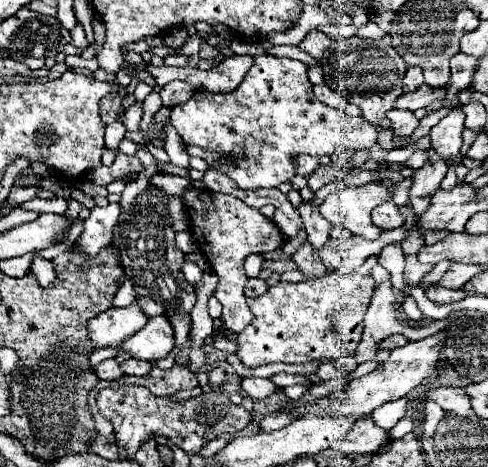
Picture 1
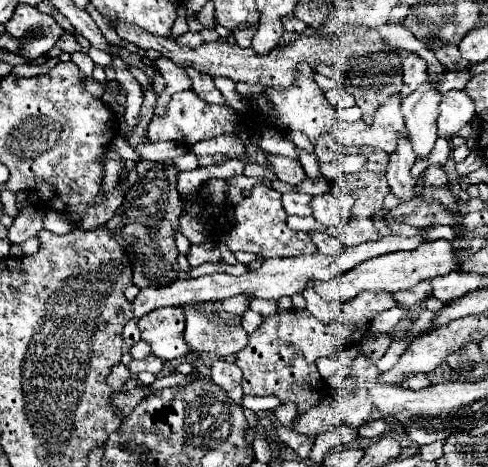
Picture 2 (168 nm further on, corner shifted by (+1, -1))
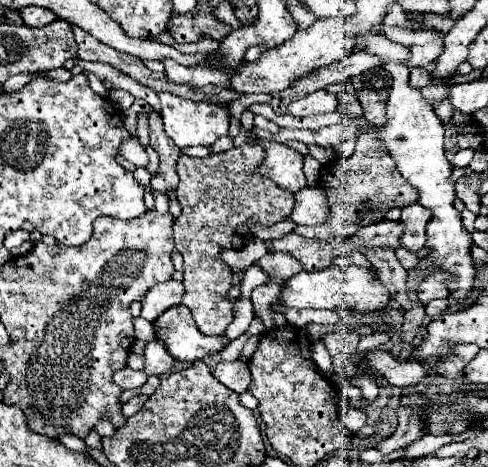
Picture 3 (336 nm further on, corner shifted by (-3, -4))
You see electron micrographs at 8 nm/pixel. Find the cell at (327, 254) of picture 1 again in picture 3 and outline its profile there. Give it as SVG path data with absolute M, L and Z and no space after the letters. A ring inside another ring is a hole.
M164 281L164 283L158 283L154 285L148 293L146 293L146 299L144 299L144 305L142 305L142 317L146 321L156 321L166 309L178 305L182 301L182 295L184 295L184 287L180 281Z

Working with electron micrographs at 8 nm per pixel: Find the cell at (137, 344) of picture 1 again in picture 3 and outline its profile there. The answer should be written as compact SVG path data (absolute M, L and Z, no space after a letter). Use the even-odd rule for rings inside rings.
M184 305L164 311L152 325L156 337L160 337L168 351L182 363L194 363L208 355L220 353L228 345L224 335L204 335Z

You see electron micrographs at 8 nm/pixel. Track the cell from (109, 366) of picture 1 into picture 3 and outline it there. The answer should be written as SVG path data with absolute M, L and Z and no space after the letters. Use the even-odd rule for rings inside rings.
M124 367L114 373L114 383L120 389L138 389L146 383L146 379L148 379L148 375L144 371L134 371L130 367Z

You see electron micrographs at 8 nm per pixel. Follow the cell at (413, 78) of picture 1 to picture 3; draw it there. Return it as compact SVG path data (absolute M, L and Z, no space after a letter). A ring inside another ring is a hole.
M412 69L410 71L412 87L424 87L428 81L430 81L430 73L426 69Z

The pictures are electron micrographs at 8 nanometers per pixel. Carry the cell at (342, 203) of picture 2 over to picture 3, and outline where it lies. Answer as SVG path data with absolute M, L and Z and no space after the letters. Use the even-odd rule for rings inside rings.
M304 187L296 193L296 203L288 221L296 225L318 225L326 217L326 203L322 203L322 191L318 187Z

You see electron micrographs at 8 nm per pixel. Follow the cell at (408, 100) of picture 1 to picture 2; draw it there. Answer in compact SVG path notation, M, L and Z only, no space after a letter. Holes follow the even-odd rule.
M456 70L456 72L446 72L436 84L434 88L440 92L440 94L446 94L450 90L464 90L466 82L470 80L470 76L466 76L466 70Z

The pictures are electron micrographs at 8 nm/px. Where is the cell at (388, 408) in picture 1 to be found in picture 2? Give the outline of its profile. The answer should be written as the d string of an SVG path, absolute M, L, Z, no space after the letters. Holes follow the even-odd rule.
M374 420L374 422L368 422L366 426L360 426L358 434L366 436L366 438L380 438L386 430L388 430L388 422L386 420Z

